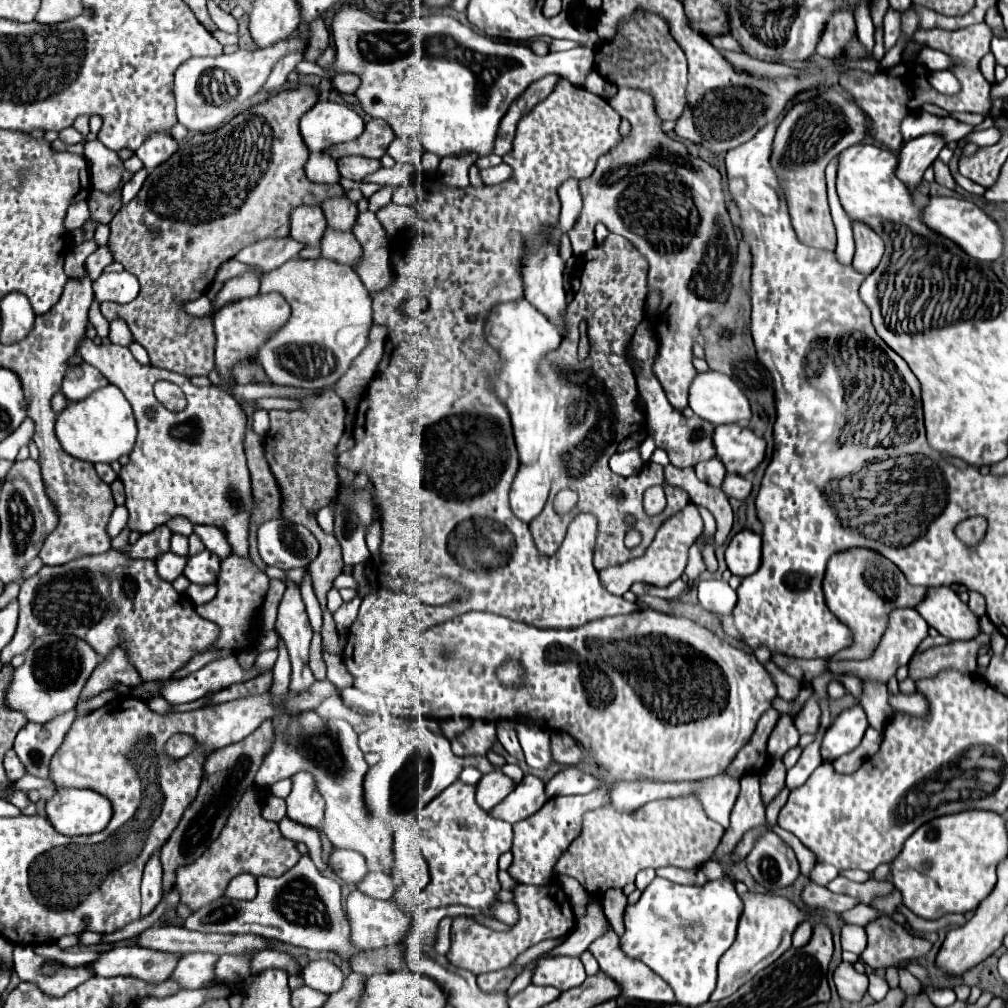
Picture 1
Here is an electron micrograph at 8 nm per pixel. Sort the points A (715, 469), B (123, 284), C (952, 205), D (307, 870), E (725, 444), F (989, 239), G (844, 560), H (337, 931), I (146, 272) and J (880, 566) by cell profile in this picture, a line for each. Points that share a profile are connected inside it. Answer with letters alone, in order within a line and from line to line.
A
B
C F
D H
E
G J
I

